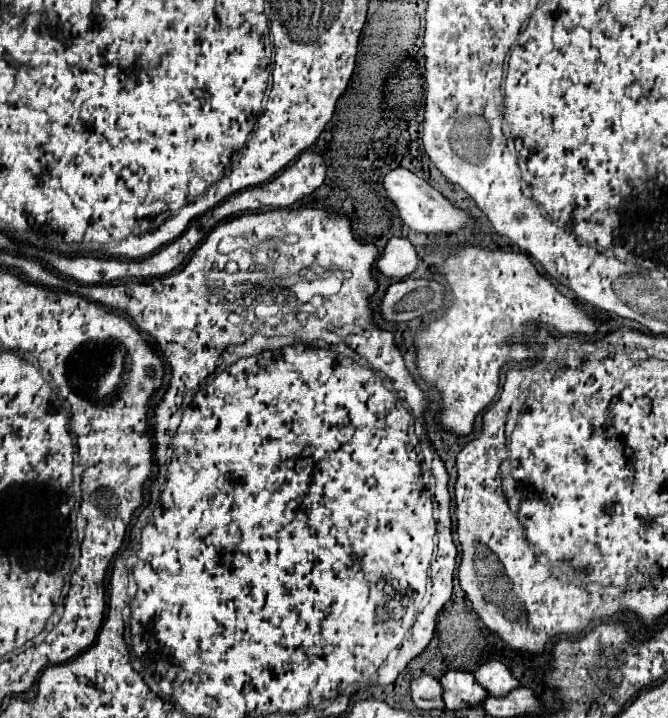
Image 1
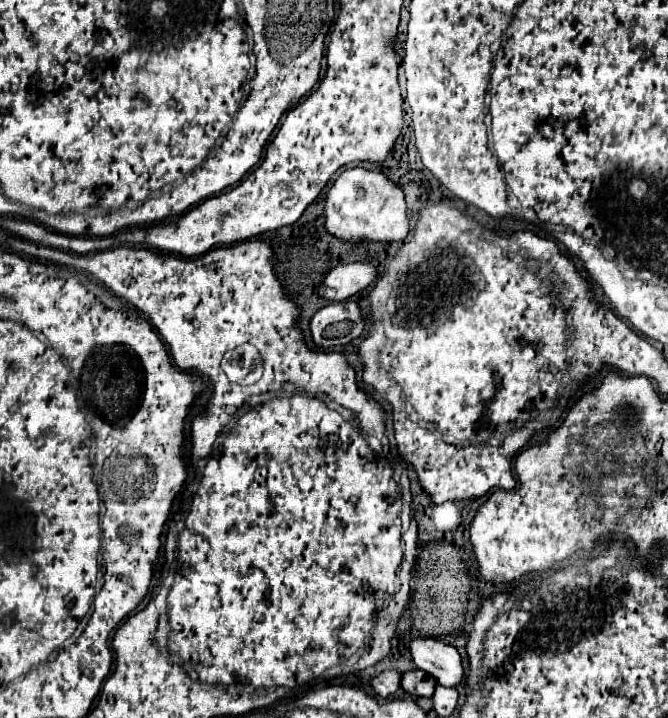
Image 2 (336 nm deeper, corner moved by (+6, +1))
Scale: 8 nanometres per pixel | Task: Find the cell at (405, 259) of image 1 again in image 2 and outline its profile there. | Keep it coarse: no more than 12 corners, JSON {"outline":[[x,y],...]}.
{"outline":[[370,261],[334,267],[320,287],[330,301],[344,301],[378,279]]}

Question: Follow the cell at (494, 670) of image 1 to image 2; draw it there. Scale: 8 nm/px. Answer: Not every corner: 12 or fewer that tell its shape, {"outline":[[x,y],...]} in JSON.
{"outline":[[414,639],[412,661],[444,687],[464,681],[454,645]]}

